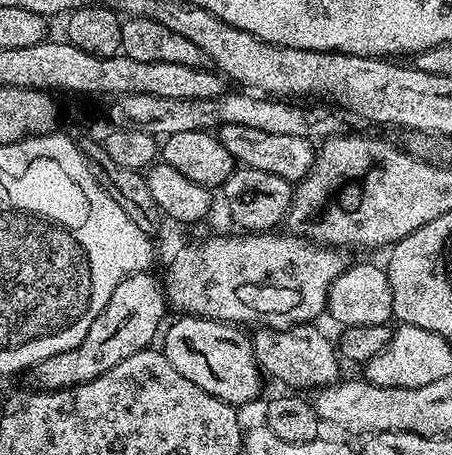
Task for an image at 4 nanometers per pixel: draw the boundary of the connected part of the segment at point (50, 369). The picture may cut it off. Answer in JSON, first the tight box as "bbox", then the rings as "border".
{"bbox":[40,272,168,390],"border":[[[143,272],[122,278],[112,292],[108,304],[104,304],[104,312],[92,320],[92,328],[88,328],[88,336],[76,344],[68,352],[60,352],[56,356],[48,356],[40,364],[42,370],[41,389],[64,390],[67,386],[79,386],[88,380],[96,380],[104,372],[108,372],[120,360],[132,356],[138,350],[147,349],[154,338],[154,333],[164,326],[162,316],[168,311],[166,291],[163,283],[153,278],[153,273]]]}

